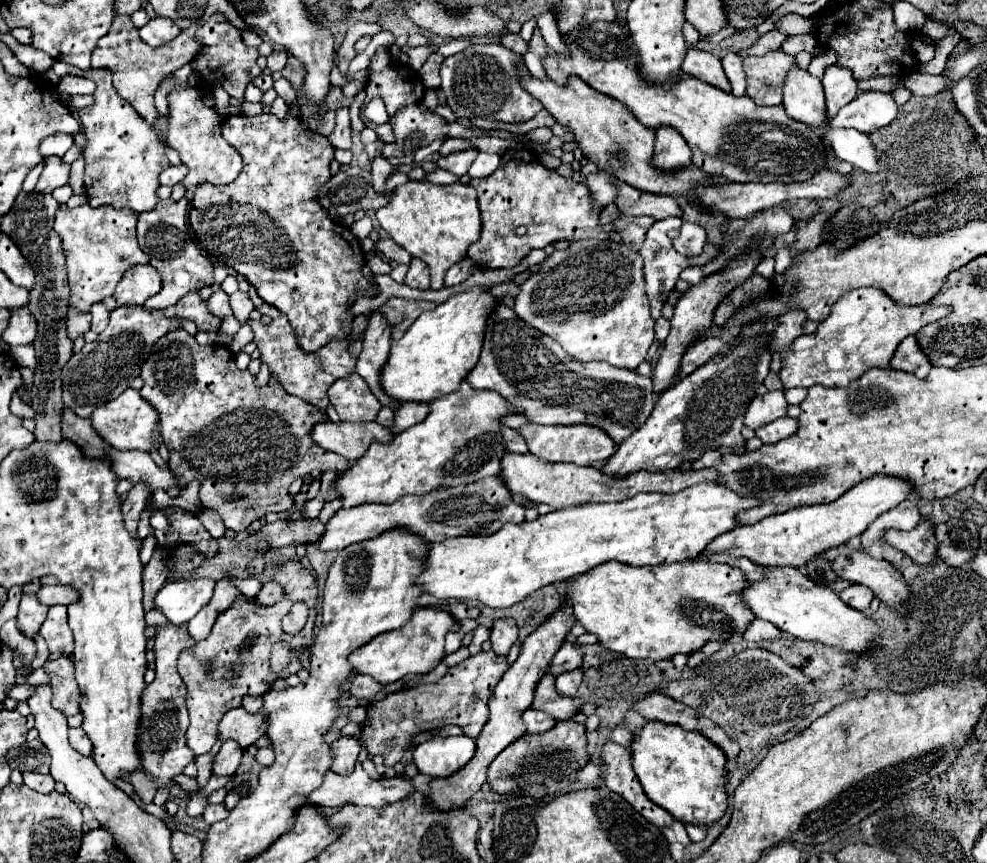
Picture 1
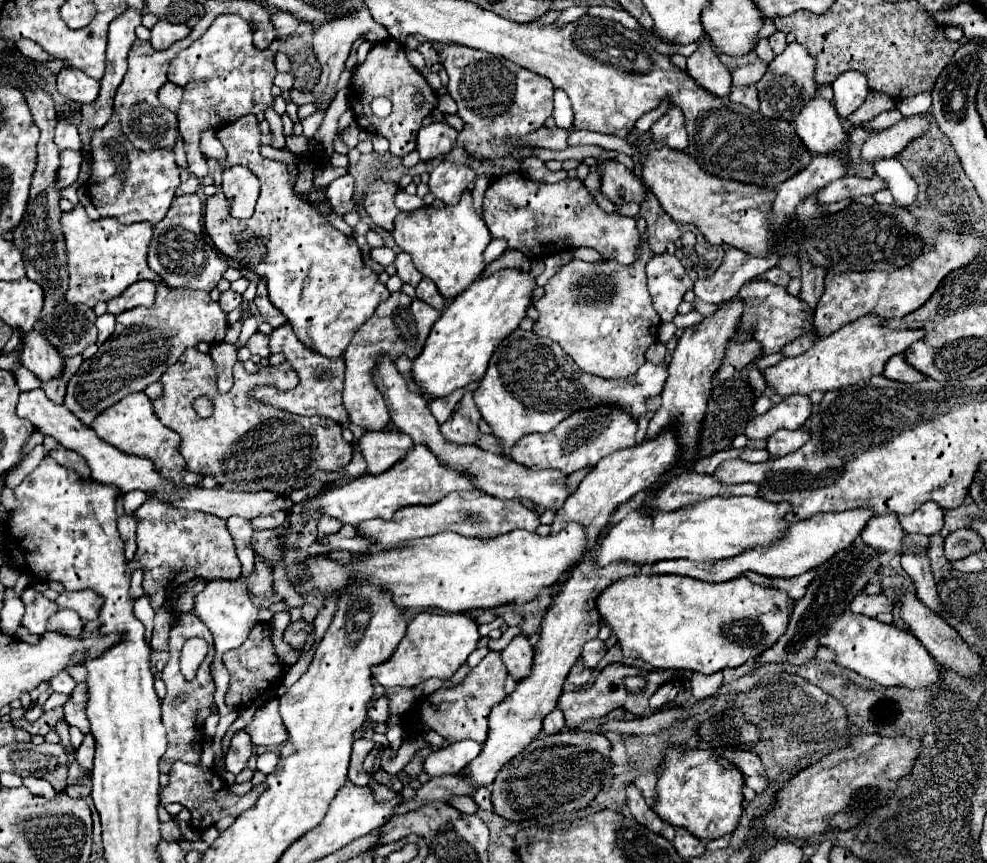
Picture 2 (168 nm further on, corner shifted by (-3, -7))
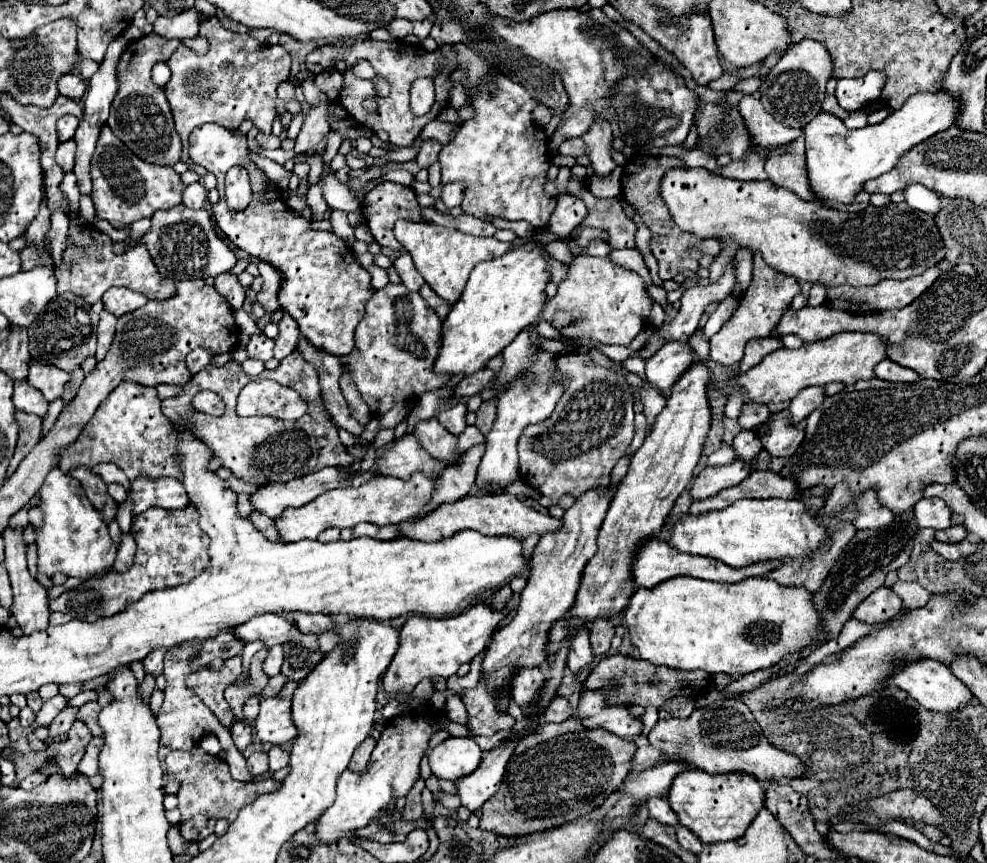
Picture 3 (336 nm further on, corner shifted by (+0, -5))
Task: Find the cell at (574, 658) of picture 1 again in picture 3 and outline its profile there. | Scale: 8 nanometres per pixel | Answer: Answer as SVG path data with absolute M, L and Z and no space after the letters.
M607 618L595 622L595 626L591 626L591 650L595 656L603 656L609 646L611 640L615 636L615 626L617 626L617 618L615 622L607 622Z

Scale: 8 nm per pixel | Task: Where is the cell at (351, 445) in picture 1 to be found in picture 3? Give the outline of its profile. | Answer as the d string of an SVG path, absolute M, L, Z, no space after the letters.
M405 434L403 438L391 442L387 452L377 460L377 468L381 474L395 476L395 478L411 478L411 474L421 472L427 478L437 478L443 472L443 466L431 458L419 442L415 442L413 434Z

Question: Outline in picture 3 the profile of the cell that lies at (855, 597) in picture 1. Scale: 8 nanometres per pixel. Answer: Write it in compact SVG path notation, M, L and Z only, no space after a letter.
M879 586L873 594L869 594L859 608L855 610L855 618L865 624L877 624L877 622L887 622L895 618L903 610L901 598L887 586Z

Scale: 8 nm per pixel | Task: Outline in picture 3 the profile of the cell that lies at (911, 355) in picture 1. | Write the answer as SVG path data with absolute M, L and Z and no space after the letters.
M889 358L881 360L877 366L875 366L875 376L881 378L881 380L887 380L887 382L915 382L919 376L905 368L905 366L899 366L895 362L891 362Z

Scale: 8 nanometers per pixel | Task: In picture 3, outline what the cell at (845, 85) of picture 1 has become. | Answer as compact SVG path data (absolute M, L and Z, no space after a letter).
M871 70L863 78L853 78L853 80L841 78L841 80L837 80L835 96L837 96L841 108L845 108L847 112L857 112L857 110L863 110L865 106L869 106L871 102L879 100L885 80L887 78L883 78L883 72L875 72L875 70Z

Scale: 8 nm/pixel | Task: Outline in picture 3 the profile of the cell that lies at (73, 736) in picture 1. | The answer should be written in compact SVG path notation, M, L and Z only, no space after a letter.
M93 738L93 740L89 742L87 752L85 752L85 756L83 756L81 764L79 764L81 774L85 774L85 776L95 776L95 774L99 774L99 762L97 762L97 758L99 758L101 746L103 746L103 740L101 740L101 738Z

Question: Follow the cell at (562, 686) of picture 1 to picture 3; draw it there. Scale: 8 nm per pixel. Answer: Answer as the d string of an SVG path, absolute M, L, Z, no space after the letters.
M579 630L579 634L575 634L575 638L571 638L571 650L567 654L567 666L577 672L583 666L593 662L593 654L591 654L591 646L587 642L589 638L589 630Z

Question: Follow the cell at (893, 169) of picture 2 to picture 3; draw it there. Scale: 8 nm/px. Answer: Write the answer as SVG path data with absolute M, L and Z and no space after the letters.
M917 184L909 186L903 194L905 194L905 202L915 210L921 210L931 216L939 214L941 210L941 196L925 186L917 186Z

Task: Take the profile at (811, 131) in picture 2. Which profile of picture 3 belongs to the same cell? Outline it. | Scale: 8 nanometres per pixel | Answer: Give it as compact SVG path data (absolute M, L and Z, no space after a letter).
M947 90L913 94L907 98L903 108L893 110L883 122L875 126L865 126L861 130L847 130L843 120L831 114L817 114L803 130L807 144L807 176L811 178L811 190L819 198L827 198L839 204L851 204L855 196L863 190L867 180L873 180L889 172L897 160L911 150L915 144L927 140L929 136L947 130L957 122L959 98Z

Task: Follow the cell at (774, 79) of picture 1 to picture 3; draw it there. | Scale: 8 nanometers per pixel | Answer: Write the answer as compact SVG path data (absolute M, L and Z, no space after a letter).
M803 40L791 46L777 66L765 76L759 92L761 92L761 104L763 108L781 124L789 128L803 128L815 114L821 112L821 104L825 98L825 86L831 80L831 54L827 46L821 46L821 42Z

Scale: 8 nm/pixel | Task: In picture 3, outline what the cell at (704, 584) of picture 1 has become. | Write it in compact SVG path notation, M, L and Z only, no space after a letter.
M677 576L655 588L639 588L625 608L625 626L641 658L657 666L679 670L705 670L709 674L725 672L743 676L779 664L787 654L797 654L811 642L823 642L827 634L819 630L819 614L811 604L811 592L803 586L783 586L767 578L745 578L741 582L707 582L689 576Z

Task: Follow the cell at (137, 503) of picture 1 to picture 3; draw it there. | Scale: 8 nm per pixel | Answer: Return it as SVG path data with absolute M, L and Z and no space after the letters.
M123 534L123 540L121 540L121 546L119 546L119 552L117 552L117 560L113 564L113 570L117 572L127 572L129 566L133 564L133 558L135 558L135 540L131 534Z

